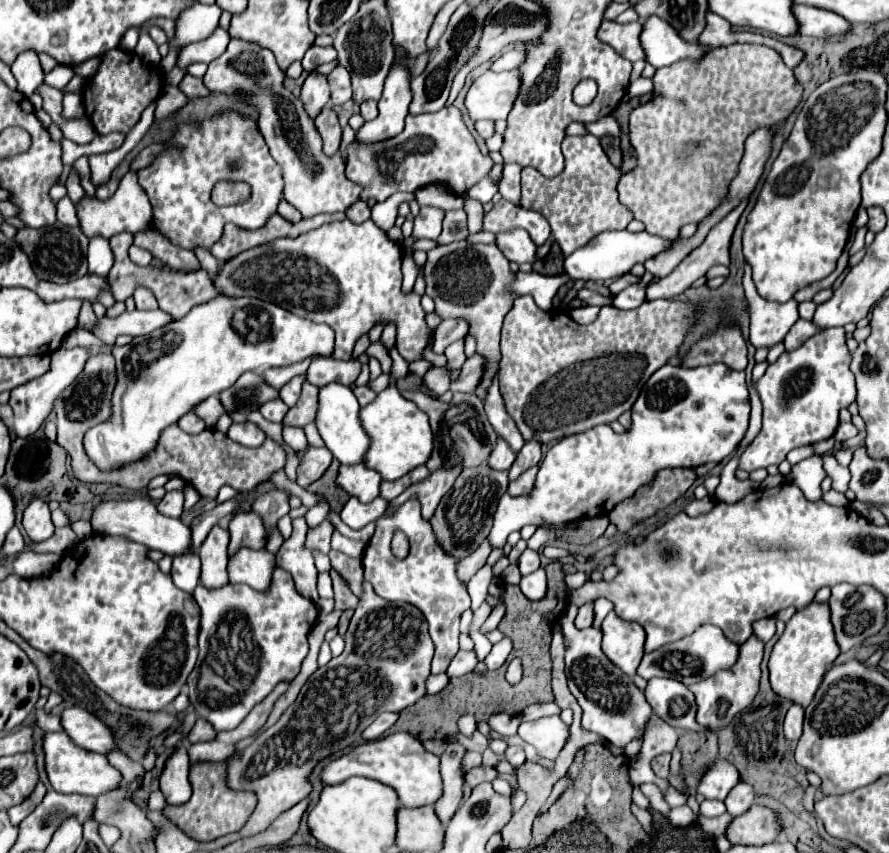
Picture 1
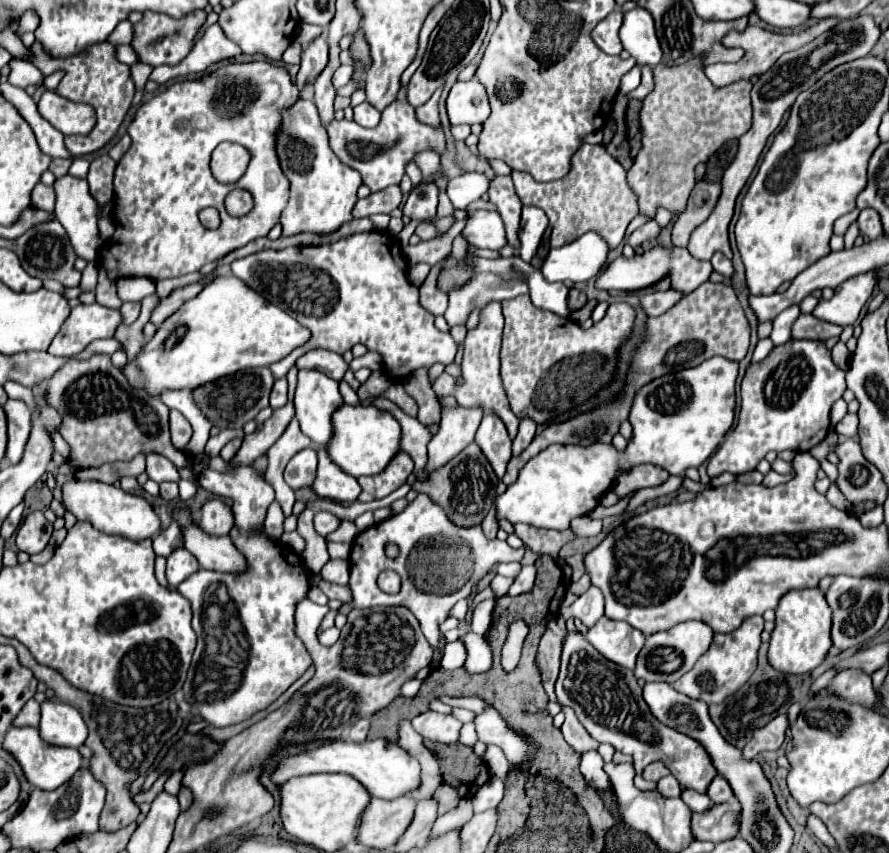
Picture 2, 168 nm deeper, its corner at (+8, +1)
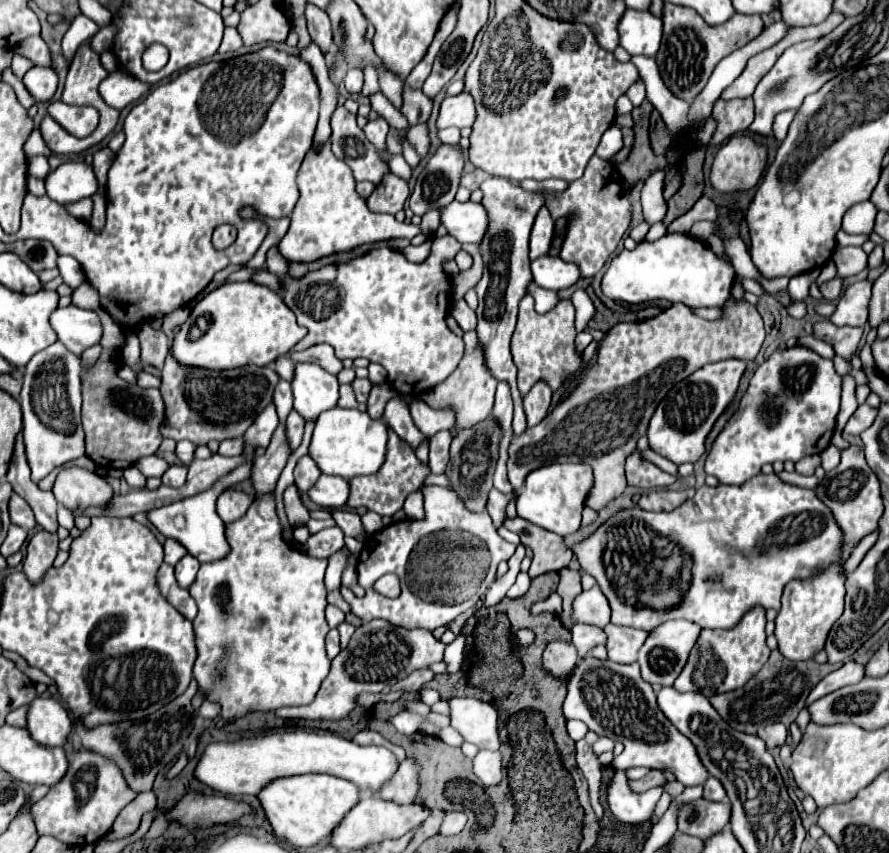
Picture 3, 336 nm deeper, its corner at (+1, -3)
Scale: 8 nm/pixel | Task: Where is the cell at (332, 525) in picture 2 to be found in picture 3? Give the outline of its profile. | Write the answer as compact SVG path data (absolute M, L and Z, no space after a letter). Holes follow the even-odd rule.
M333 525L333 527L327 527L327 529L311 535L307 539L307 543L303 543L303 551L311 557L331 557L343 545L345 545L343 531L337 525Z

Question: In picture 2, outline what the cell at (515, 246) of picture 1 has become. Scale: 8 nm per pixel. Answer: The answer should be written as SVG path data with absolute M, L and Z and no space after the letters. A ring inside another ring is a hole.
M470 209L466 211L466 225L462 237L480 249L500 249L506 245L504 223L498 211Z

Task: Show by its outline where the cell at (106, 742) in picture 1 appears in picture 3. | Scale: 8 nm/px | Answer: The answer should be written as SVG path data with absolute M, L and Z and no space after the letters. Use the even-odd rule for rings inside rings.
M37 697L31 705L29 705L29 723L27 729L33 735L33 739L41 745L65 745L69 733L71 733L71 719L67 709L55 701L53 697L49 699L41 699Z

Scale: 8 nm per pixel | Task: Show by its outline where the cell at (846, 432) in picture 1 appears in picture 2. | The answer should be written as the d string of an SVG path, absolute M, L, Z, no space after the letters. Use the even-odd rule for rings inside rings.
M846 413L846 417L836 425L836 431L844 437L856 437L858 435L858 417L854 413Z

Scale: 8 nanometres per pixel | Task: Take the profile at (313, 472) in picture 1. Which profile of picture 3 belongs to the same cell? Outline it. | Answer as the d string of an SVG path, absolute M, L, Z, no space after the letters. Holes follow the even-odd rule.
M303 455L299 461L297 461L297 467L295 467L295 485L299 491L309 491L313 487L313 483L319 479L321 471L317 467L317 463L309 457L309 455Z

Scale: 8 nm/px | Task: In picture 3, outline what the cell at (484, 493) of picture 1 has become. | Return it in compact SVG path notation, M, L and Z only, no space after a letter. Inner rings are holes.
M489 417L483 423L479 423L477 427L471 427L469 431L461 431L451 441L451 459L445 469L445 475L451 483L451 489L457 491L463 505L473 513L485 511L489 491L493 489L493 473L495 473L495 465L497 465L499 437L501 437L501 429Z

